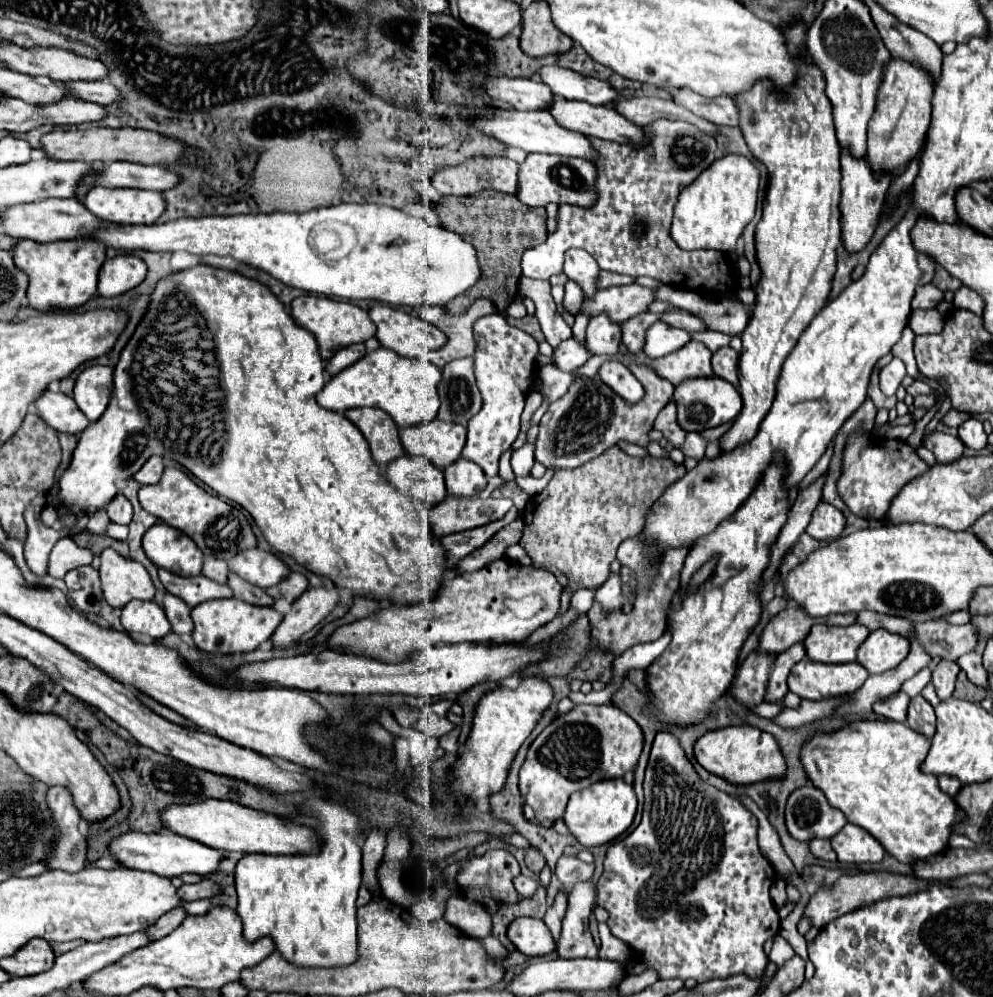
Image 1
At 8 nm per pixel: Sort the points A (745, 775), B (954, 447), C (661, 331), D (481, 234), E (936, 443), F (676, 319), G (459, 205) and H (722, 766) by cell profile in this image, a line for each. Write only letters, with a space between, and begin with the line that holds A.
A H
B E
C
D G
F

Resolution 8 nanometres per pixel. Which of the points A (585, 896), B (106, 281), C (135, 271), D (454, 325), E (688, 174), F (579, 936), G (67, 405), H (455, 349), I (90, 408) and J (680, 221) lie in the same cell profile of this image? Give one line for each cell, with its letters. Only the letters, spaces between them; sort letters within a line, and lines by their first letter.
A F
B C
D H
E
G
I
J

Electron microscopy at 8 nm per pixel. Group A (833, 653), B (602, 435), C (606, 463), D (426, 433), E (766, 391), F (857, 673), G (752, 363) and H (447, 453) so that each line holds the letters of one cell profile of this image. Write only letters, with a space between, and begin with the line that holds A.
A
B
C
D H
E G
F

